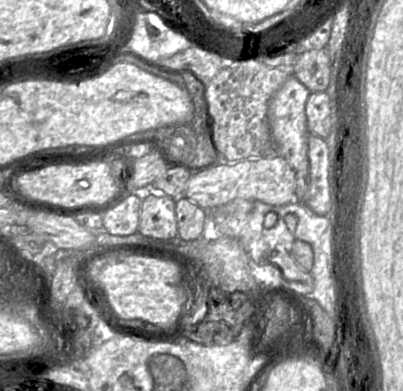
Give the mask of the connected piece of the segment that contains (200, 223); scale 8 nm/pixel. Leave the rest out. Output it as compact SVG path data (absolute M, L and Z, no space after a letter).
M185 196L176 199L175 213L178 237L184 241L193 241L200 238L204 230L206 213Z

